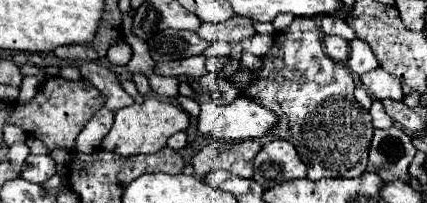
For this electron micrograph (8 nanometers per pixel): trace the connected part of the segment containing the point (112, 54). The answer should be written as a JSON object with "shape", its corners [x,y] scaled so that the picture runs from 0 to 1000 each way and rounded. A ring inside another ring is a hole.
{"shape":[[[288,187],[283,207],[274,207],[274,217],[265,217],[265,227],[251,246],[251,286],[255,286],[255,305],[265,305],[265,315],[297,315],[297,305],[307,296],[307,276],[311,276],[311,246],[307,246],[307,227],[297,217],[293,187]]]}

